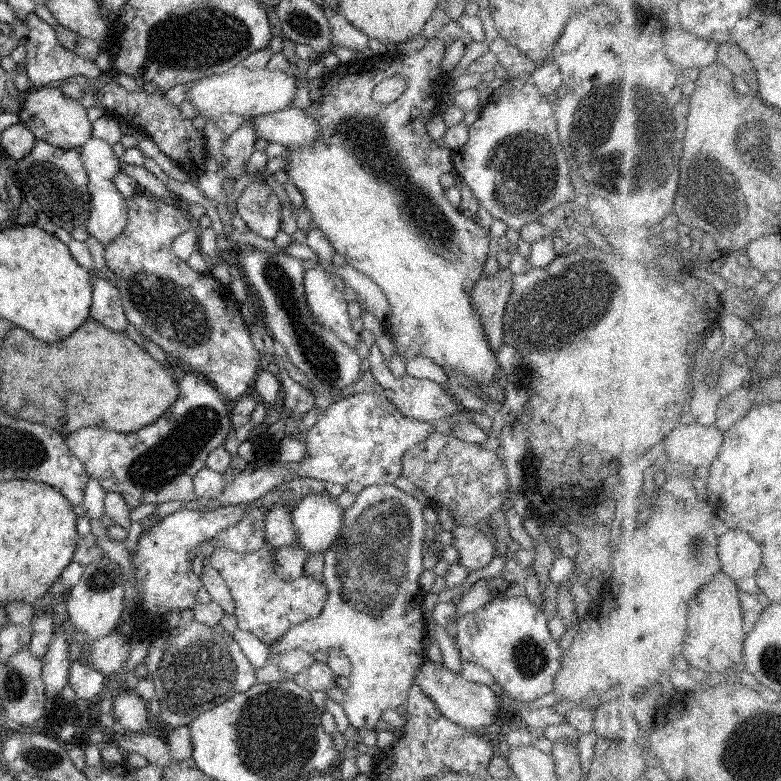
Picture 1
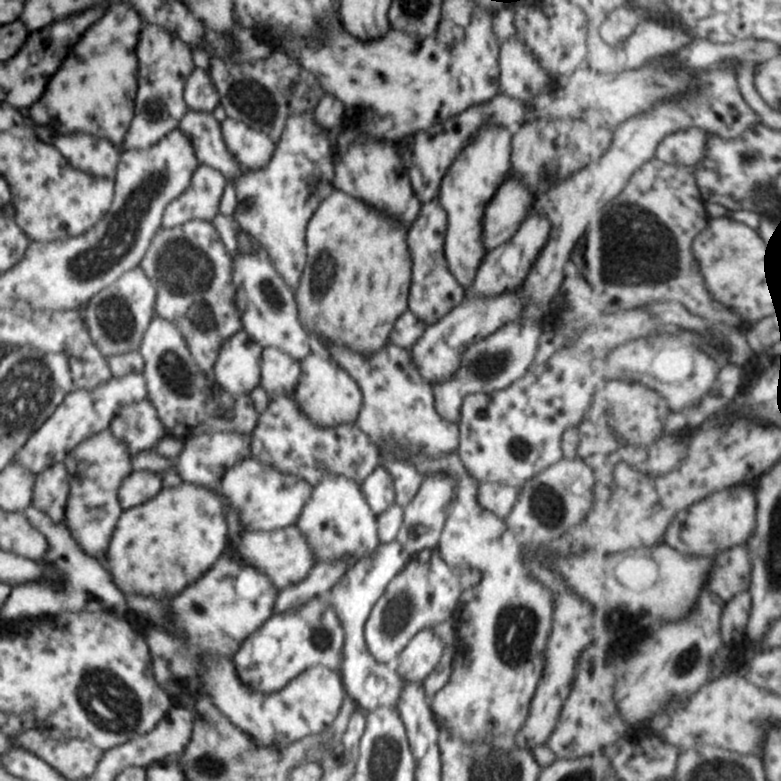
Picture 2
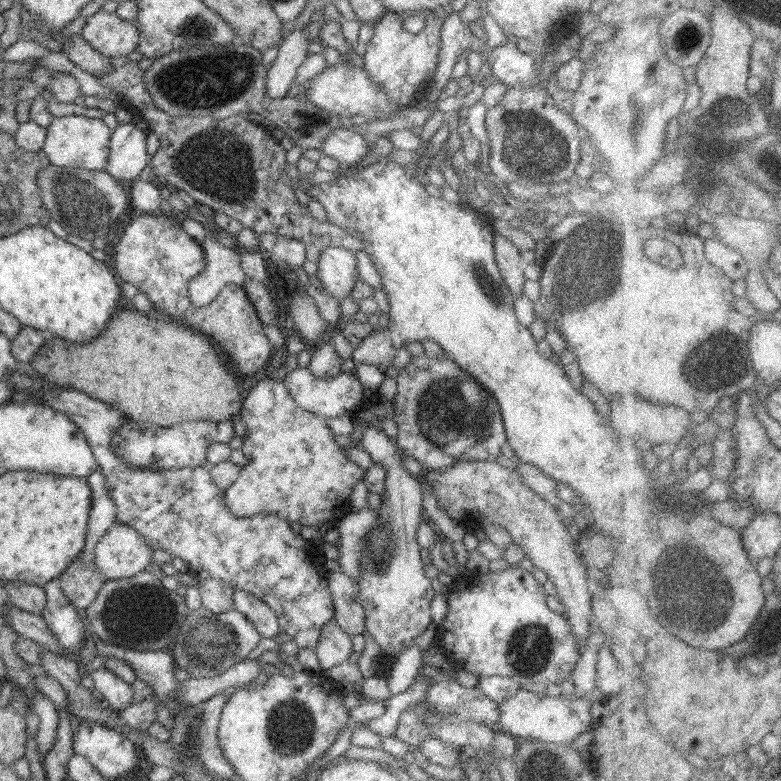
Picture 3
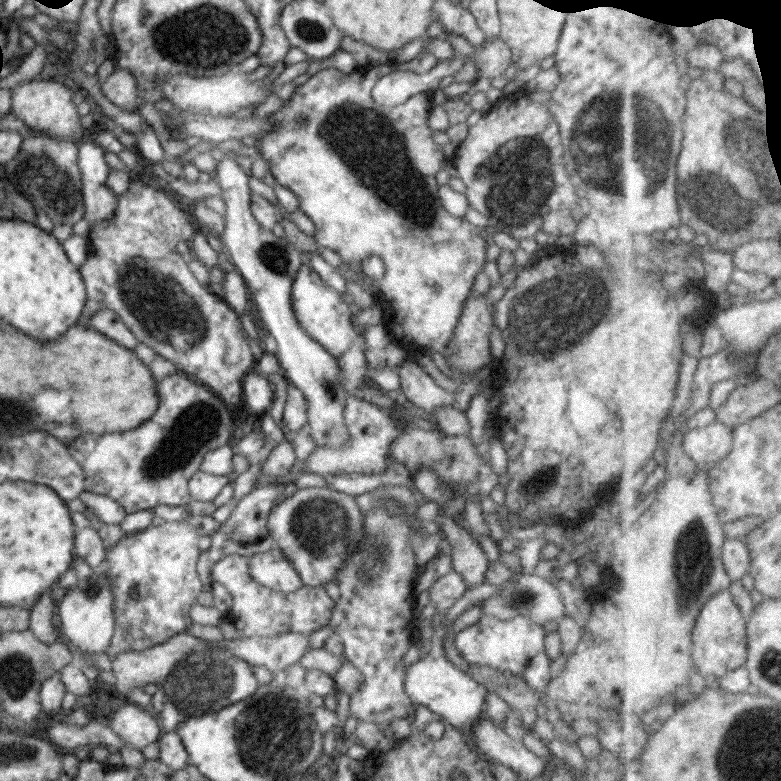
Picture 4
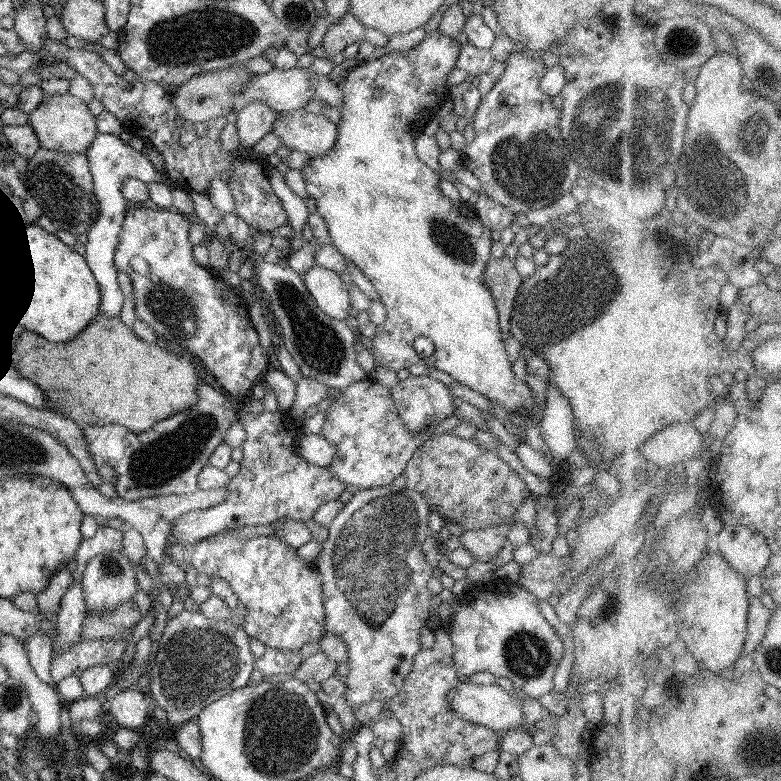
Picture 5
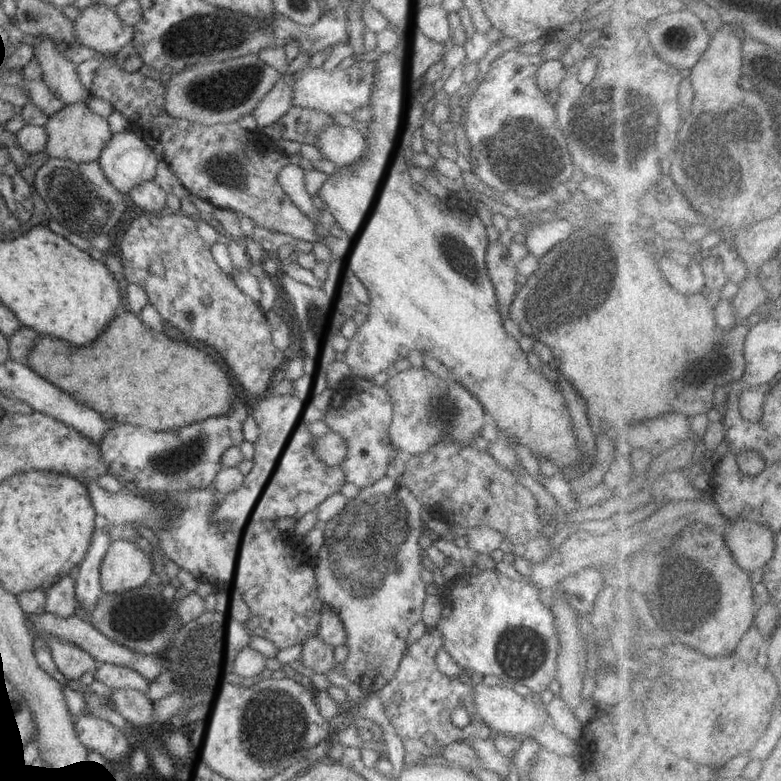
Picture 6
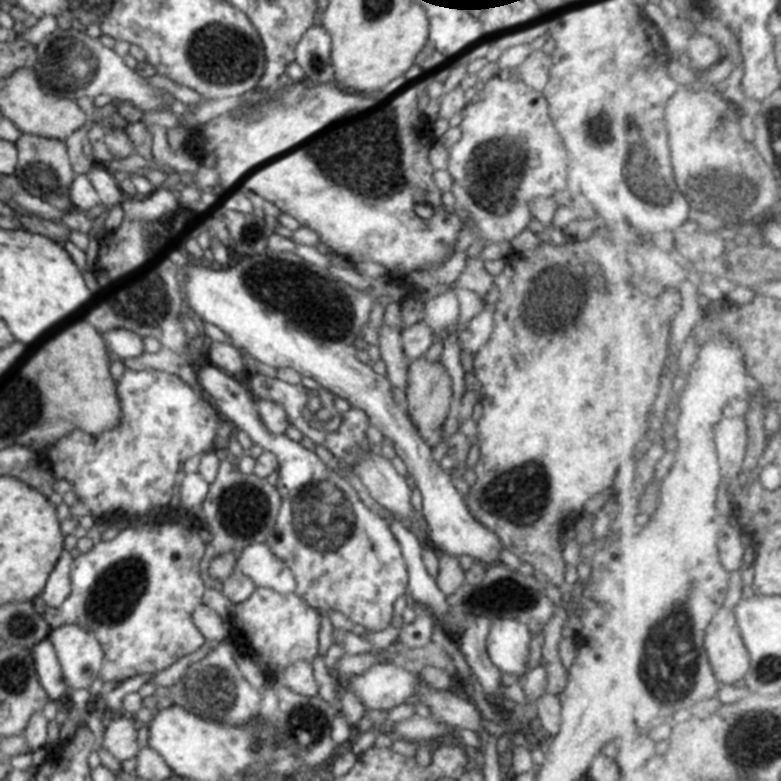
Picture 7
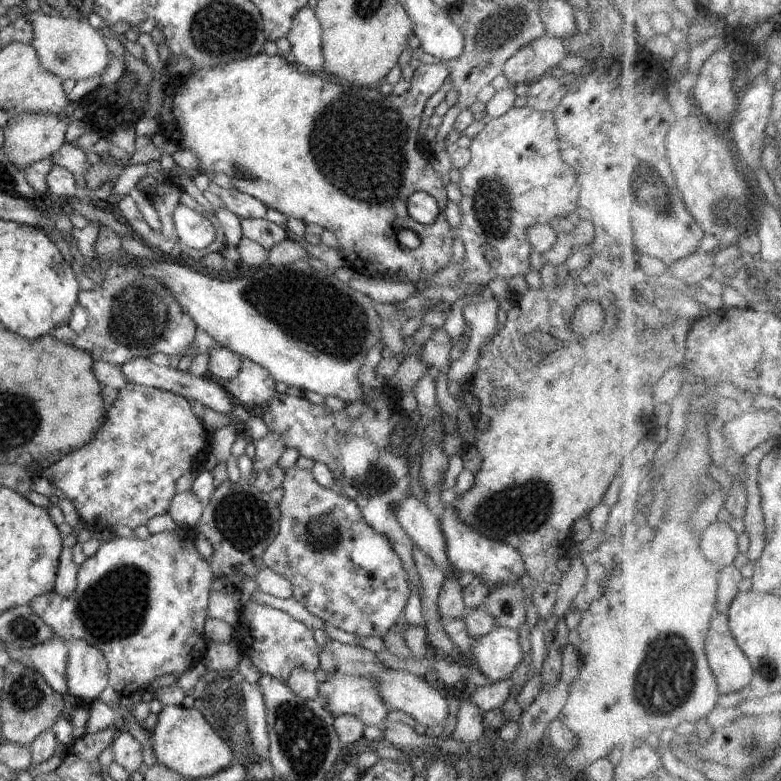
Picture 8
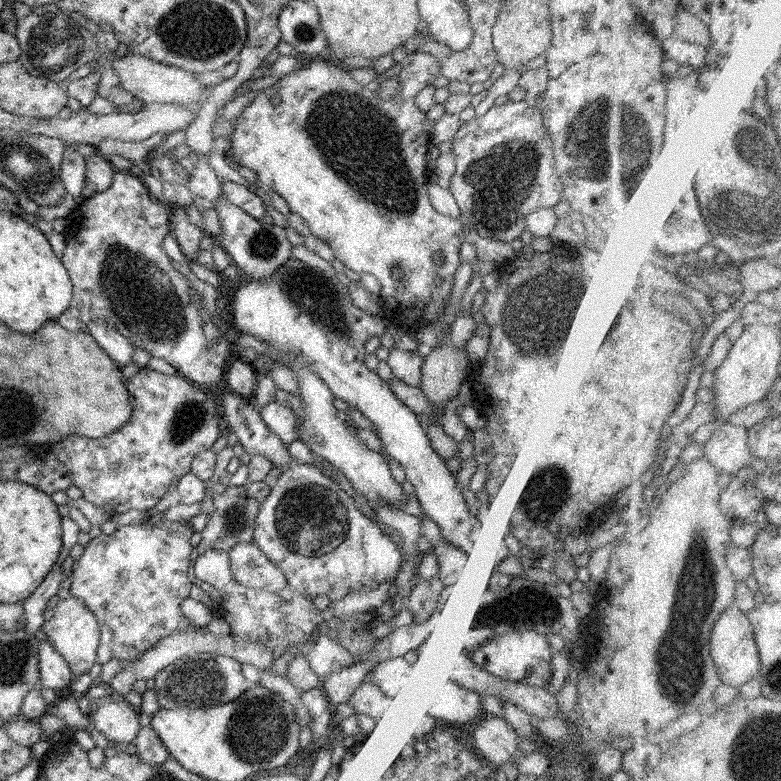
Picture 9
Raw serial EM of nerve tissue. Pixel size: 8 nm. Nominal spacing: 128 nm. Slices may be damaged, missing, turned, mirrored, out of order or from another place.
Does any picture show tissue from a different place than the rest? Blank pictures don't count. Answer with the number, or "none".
2

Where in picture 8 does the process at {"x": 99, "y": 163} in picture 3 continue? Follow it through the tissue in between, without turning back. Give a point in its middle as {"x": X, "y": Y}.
{"x": 15, "y": 75}

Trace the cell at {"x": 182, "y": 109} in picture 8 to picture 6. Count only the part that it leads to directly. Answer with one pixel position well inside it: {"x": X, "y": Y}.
{"x": 421, "y": 257}

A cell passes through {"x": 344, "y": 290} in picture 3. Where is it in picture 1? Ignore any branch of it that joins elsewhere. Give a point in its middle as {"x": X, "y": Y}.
{"x": 329, "y": 305}

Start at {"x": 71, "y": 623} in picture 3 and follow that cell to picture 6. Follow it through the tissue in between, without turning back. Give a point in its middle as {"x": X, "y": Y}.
{"x": 61, "y": 600}

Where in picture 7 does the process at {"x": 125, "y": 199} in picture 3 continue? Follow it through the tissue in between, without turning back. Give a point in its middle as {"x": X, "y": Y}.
{"x": 45, "y": 171}

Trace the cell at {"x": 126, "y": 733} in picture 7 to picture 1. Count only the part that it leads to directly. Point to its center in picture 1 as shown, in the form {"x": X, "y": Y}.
{"x": 129, "y": 712}

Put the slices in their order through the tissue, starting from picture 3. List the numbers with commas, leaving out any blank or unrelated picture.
3, 6, 5, 1, 4, 9, 7, 8

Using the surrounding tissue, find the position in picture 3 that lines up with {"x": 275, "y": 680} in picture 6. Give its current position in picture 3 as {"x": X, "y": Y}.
{"x": 288, "y": 684}

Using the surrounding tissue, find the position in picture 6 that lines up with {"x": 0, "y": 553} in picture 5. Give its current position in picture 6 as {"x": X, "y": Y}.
{"x": 6, "y": 555}

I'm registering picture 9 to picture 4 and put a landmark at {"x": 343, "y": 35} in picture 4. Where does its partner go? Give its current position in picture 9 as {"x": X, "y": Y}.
{"x": 335, "y": 31}

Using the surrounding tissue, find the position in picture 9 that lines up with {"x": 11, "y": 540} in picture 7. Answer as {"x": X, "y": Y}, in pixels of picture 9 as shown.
{"x": 8, "y": 540}

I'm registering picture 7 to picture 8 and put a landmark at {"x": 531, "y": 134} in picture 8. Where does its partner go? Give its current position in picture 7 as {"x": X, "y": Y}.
{"x": 524, "y": 108}

